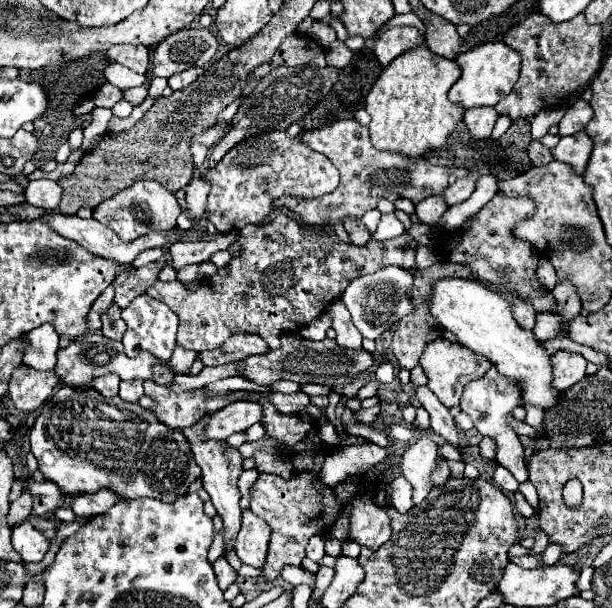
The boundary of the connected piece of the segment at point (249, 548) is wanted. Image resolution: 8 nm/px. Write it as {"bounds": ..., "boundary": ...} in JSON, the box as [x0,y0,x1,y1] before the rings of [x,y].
{"bounds":[236,511,270,567],"boundary":[[[244,511],[242,529],[236,539],[236,553],[244,565],[262,567],[266,563],[266,549],[270,545],[270,527],[252,511]]]}

